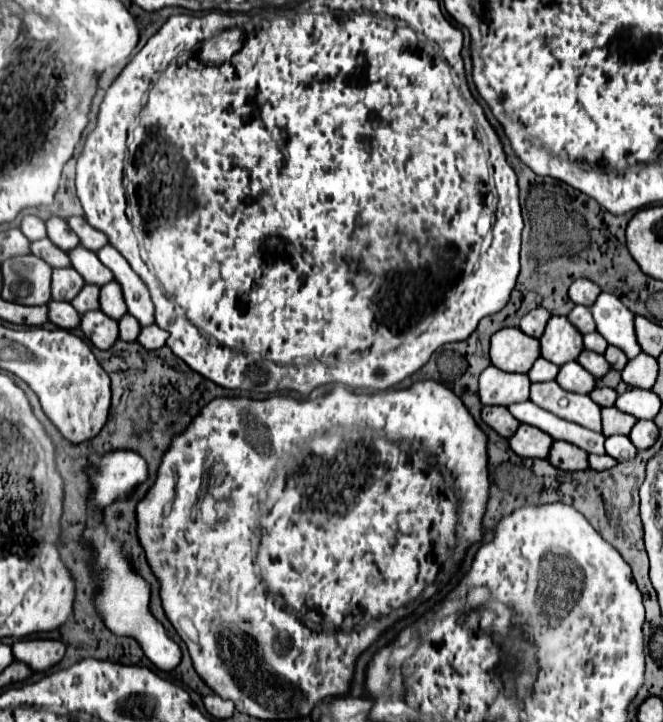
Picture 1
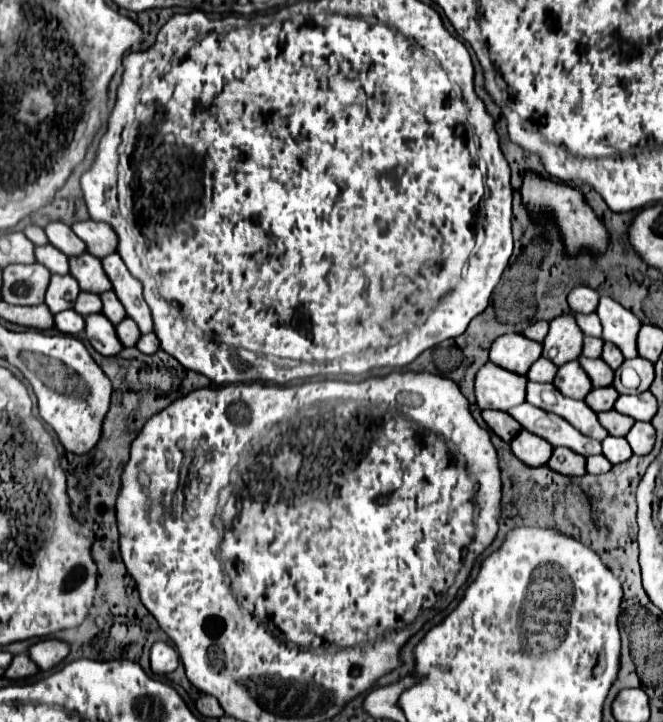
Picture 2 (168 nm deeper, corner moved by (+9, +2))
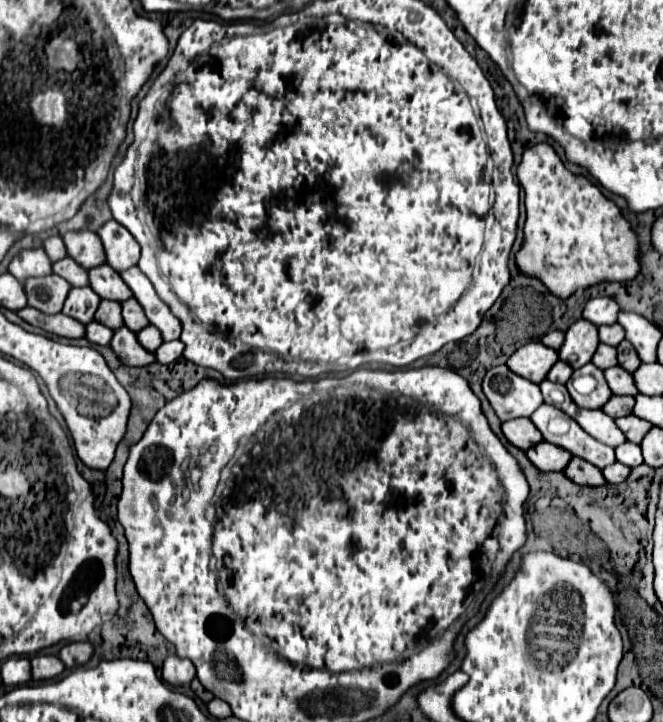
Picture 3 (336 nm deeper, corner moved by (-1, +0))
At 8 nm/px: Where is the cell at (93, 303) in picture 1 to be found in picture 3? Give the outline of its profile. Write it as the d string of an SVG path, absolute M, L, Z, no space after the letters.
M102 301L98 311L96 311L96 321L110 327L110 329L118 329L124 325L122 315L120 315L120 303L118 301Z

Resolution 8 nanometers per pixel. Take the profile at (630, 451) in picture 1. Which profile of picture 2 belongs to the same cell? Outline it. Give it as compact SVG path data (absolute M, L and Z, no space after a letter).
M610 435L602 441L602 453L612 465L622 463L632 457L632 449L630 449L628 441L624 437L610 437Z

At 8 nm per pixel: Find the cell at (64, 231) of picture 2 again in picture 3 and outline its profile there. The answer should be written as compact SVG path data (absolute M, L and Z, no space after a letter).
M74 231L64 235L64 245L68 249L68 255L78 261L84 269L100 267L106 263L104 247L100 237L94 231Z

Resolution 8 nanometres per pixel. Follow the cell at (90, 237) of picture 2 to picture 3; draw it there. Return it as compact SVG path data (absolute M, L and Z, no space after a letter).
M108 221L98 229L98 235L104 243L106 263L118 273L134 267L140 259L140 245L118 221Z

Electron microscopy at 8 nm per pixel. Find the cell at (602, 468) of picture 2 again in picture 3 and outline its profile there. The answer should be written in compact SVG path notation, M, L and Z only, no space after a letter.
M618 461L614 465L608 465L606 469L602 469L608 483L622 483L630 475L630 471L632 471L630 467L626 467L626 465L618 463Z

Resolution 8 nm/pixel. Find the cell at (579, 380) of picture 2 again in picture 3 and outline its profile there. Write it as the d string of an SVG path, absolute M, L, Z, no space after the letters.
M592 363L574 370L568 381L568 391L574 403L582 409L602 409L606 401L612 397L604 373Z

